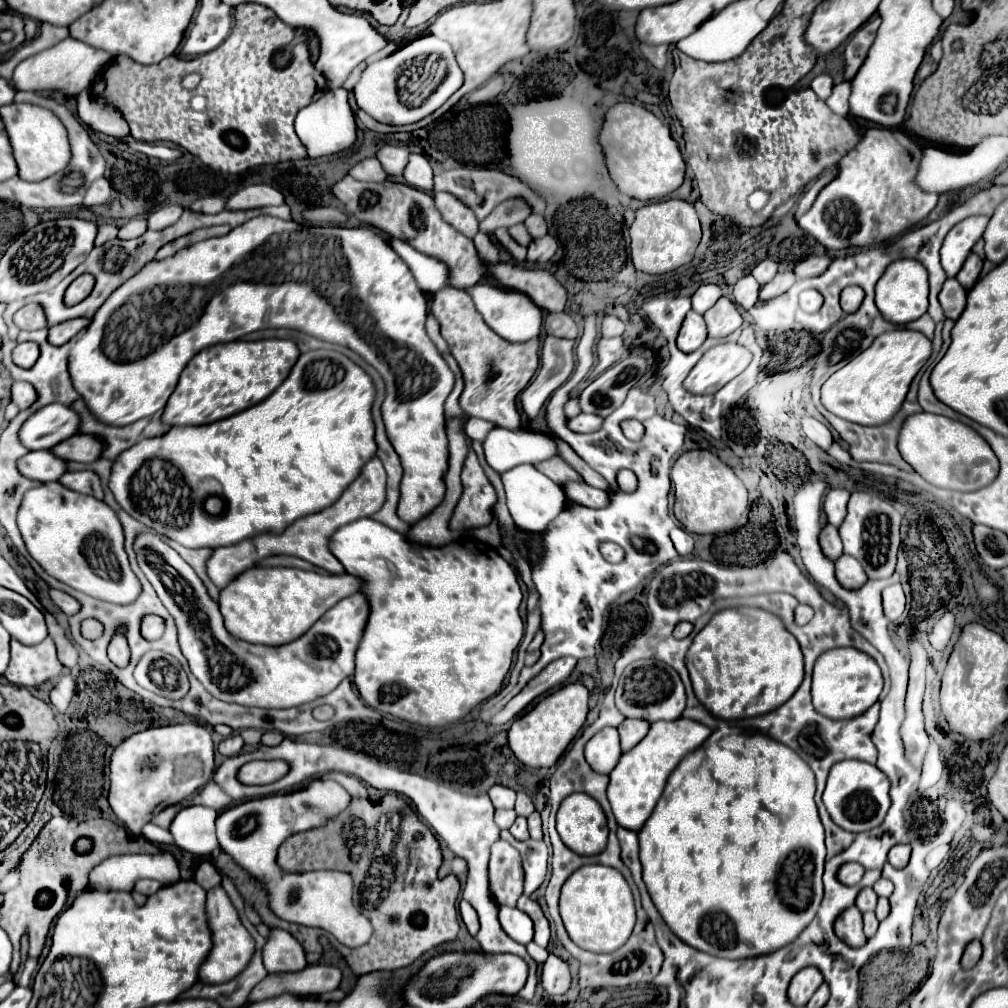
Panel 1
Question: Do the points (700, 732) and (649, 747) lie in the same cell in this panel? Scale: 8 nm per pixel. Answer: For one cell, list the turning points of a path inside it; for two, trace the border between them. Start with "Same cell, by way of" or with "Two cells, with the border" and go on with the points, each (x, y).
Same cell, by way of (681, 745)

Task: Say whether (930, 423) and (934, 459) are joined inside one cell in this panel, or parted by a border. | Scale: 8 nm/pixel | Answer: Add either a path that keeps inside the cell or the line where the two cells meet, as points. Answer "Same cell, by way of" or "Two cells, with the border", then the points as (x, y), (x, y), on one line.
Same cell, by way of (930, 441)

